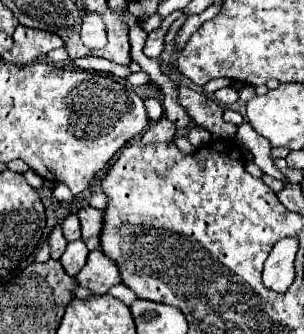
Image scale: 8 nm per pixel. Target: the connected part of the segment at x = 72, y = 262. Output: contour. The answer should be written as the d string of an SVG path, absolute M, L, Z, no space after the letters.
M78 239L74 243L68 243L64 255L60 257L60 263L62 263L64 271L70 273L70 277L76 277L76 273L84 267L86 257L88 257L88 249L86 249L86 245L82 245L82 239Z

